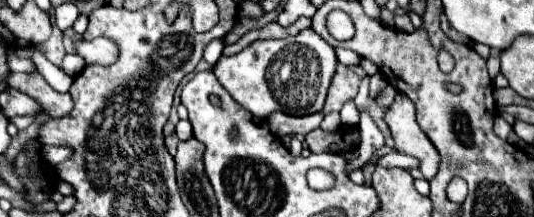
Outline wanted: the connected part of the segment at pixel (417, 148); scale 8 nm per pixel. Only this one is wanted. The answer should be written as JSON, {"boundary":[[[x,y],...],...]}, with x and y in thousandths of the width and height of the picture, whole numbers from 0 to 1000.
{"boundary":[[[743,429],[736,484],[721,521],[721,567],[740,641],[740,687],[788,733],[788,793],[805,834],[820,788],[824,714],[815,668],[792,622],[777,558],[777,484],[762,438]]]}

